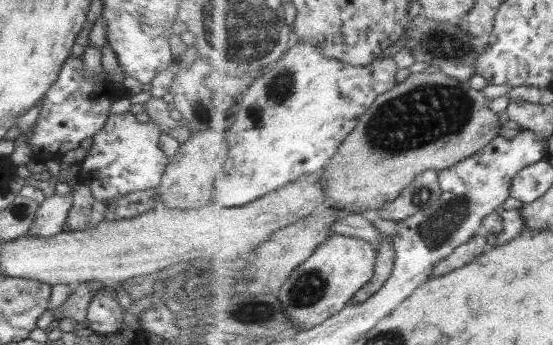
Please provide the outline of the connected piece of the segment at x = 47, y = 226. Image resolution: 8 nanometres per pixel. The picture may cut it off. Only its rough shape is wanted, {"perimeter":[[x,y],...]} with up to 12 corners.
{"perimeter":[[70,191],[47,196],[35,211],[25,236],[49,238],[62,232],[72,206]]}

